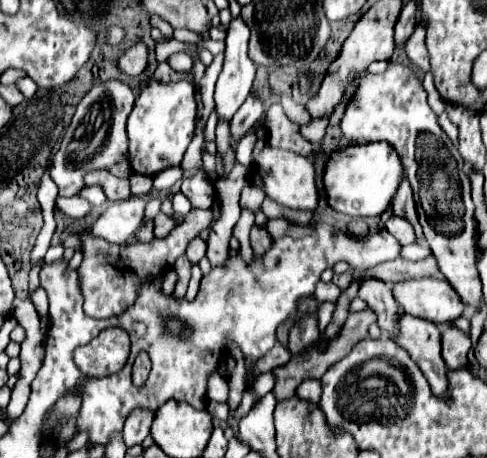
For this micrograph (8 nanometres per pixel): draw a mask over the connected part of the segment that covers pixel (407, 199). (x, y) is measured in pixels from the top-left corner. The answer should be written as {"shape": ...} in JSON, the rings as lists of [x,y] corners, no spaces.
{"shape":[[[404,179],[404,183],[400,185],[400,191],[396,193],[396,199],[394,199],[394,207],[392,207],[392,211],[394,211],[394,215],[404,217],[404,219],[408,219],[408,223],[412,223],[414,233],[416,233],[416,243],[422,243],[422,241],[424,241],[424,235],[422,235],[422,227],[420,227],[420,223],[418,223],[416,203],[414,203],[412,189],[410,189],[408,179]]]}

